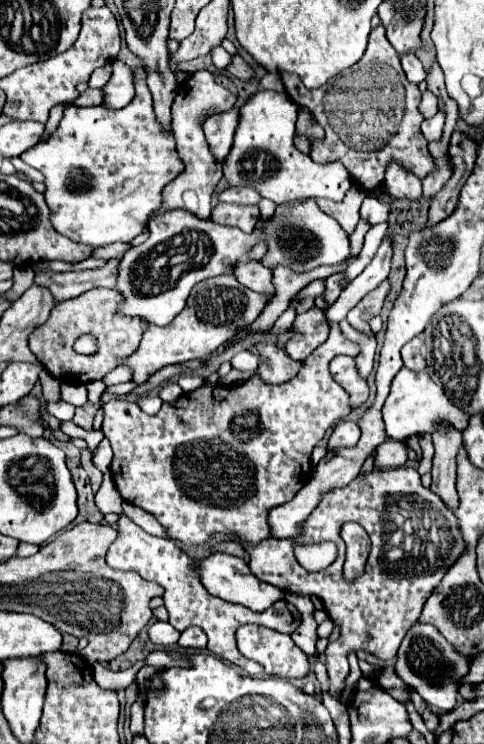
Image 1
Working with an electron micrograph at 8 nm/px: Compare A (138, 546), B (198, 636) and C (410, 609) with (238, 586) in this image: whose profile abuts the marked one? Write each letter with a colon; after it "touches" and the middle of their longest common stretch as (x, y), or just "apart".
A: touches (234, 602)
B: apart
C: touches (264, 581)

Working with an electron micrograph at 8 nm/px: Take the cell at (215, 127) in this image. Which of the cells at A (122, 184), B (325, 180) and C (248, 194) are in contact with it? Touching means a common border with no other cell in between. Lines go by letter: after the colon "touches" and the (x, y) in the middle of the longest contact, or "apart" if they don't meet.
A: apart
B: touches (233, 135)
C: apart

